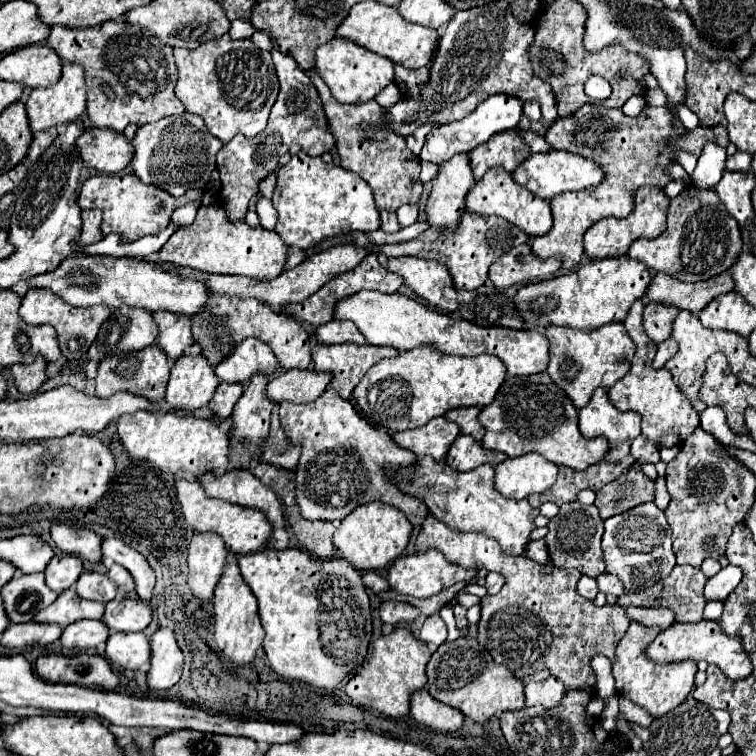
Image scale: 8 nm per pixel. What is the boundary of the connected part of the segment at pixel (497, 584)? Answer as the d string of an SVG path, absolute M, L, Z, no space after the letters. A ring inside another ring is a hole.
M489 572L485 579L485 588L489 595L497 594L505 583L504 577L496 572Z

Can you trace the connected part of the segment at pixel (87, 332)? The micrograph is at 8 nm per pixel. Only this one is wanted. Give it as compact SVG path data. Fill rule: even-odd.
M29 289L29 293L23 297L19 315L21 315L21 319L25 323L31 323L31 325L43 325L43 323L47 323L47 325L55 327L57 337L59 337L61 353L67 359L73 361L73 359L81 359L89 351L91 343L97 337L99 327L109 319L111 309L109 307L91 307L91 309L71 307L61 297L53 295L49 289Z

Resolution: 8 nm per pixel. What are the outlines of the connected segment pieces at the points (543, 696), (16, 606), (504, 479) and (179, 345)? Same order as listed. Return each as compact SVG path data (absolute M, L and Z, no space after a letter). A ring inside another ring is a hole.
M549 677L545 681L539 683L527 683L525 685L525 697L527 697L527 705L545 705L545 707L553 707L559 705L559 701L565 695L565 687L557 677Z
M19 571L17 577L1 589L1 595L11 623L25 623L31 621L41 609L49 607L59 593L45 585L43 573L25 575Z
M537 453L505 459L495 467L495 489L507 499L525 499L533 493L543 493L555 483L555 479L557 479L557 465Z
M157 311L153 315L159 325L159 347L173 359L181 357L183 351L195 343L191 333L191 317L169 311Z

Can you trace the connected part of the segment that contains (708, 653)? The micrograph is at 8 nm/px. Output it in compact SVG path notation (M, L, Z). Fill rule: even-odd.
M699 621L699 623L673 623L671 627L663 629L657 639L649 645L647 649L647 657L653 659L653 661L661 661L661 663L673 663L673 661L687 661L687 659L693 659L693 661L701 661L705 659L707 663L713 663L717 665L727 677L731 679L747 679L751 673L753 673L753 665L751 665L751 657L745 653L745 647L741 643L741 637L731 637L731 635L725 635L719 621Z

